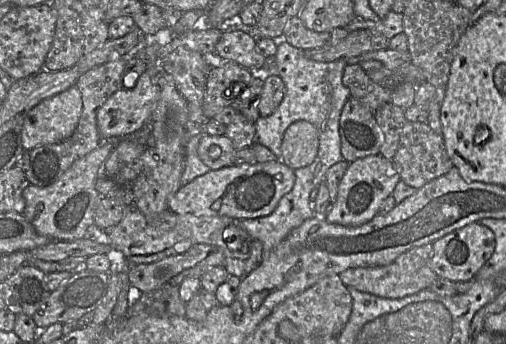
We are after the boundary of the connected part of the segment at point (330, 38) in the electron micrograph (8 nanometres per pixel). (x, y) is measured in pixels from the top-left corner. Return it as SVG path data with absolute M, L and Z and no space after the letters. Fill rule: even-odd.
M299 16L290 18L283 31L283 40L302 50L334 46L348 36L346 28L335 28L326 32L308 29Z

